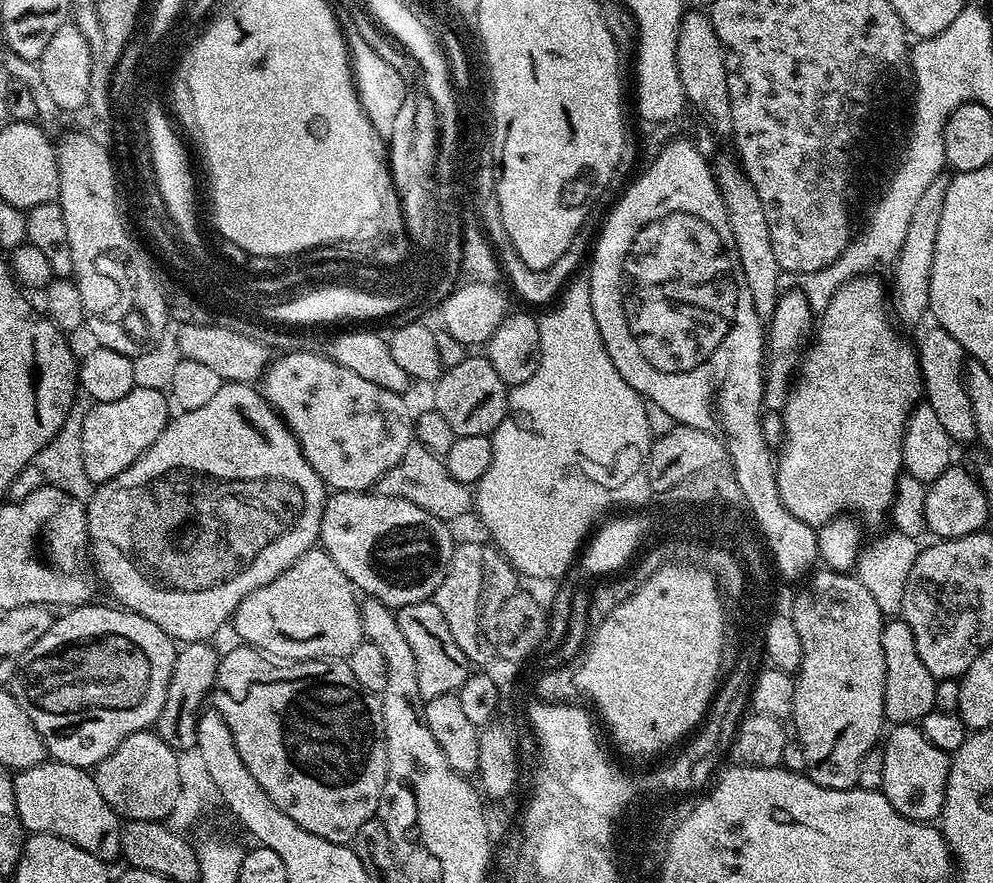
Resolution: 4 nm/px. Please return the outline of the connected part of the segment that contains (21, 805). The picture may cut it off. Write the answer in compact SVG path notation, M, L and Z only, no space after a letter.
M45 762L33 768L21 768L15 773L14 802L25 833L49 832L74 842L86 854L105 862L119 861L122 846L121 817L98 794L96 777L91 771L69 764Z

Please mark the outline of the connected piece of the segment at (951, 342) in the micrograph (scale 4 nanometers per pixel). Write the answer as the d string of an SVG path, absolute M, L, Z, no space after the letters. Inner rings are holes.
M932 326L918 343L918 359L923 399L934 406L934 415L942 422L942 427L953 442L957 445L973 443L976 440L976 427L974 409L970 407L970 394L966 394L964 385L964 347L944 328Z

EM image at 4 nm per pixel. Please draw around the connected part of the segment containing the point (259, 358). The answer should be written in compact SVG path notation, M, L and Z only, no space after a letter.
M214 324L179 325L180 333L176 336L176 348L179 355L190 362L199 362L214 371L229 384L252 384L259 381L274 359L271 352L260 340L247 336L247 331L224 329Z

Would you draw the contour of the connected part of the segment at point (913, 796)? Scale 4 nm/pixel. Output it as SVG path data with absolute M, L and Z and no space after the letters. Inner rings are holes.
M898 724L891 731L882 744L885 762L882 771L884 797L890 806L894 806L894 810L898 810L898 814L906 818L917 822L935 821L944 805L949 753L938 750L938 746L927 741L926 734L922 734L916 724Z

